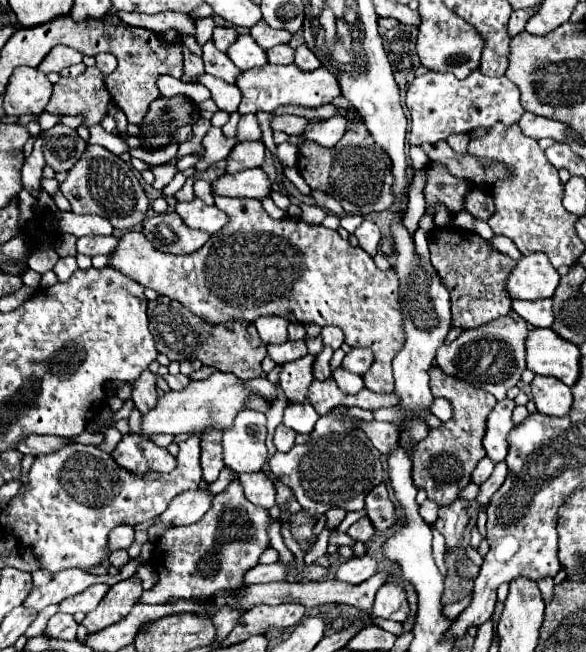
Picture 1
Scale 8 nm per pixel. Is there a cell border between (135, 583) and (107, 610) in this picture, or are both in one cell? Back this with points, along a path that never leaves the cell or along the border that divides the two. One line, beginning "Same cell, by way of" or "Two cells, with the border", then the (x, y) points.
Same cell, by way of (119, 596)

